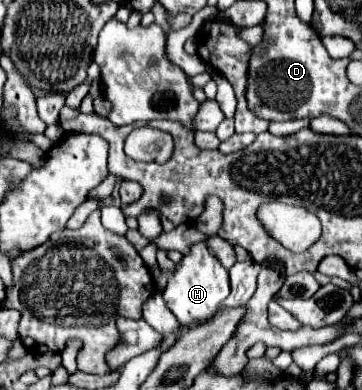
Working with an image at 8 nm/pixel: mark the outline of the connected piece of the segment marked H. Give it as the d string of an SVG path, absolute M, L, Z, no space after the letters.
M205 241L191 245L189 253L183 255L181 263L177 265L177 271L173 273L173 277L169 279L163 291L163 299L167 307L181 325L195 325L211 319L219 303L225 301L227 295L229 295L229 273L227 269L221 267L219 259L211 255L211 249L205 245Z

